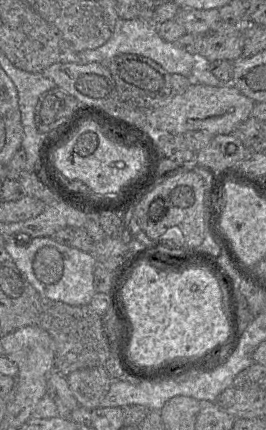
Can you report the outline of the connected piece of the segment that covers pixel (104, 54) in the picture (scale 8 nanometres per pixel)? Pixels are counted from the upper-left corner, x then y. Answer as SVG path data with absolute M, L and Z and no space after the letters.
M119 18L112 37L107 43L97 49L78 53L81 54L82 62L89 63L106 63L123 54L136 54L153 60L170 75L191 76L191 71L198 63L198 58L184 51L176 44L163 40L157 33L158 25L145 22L139 18L131 20Z

